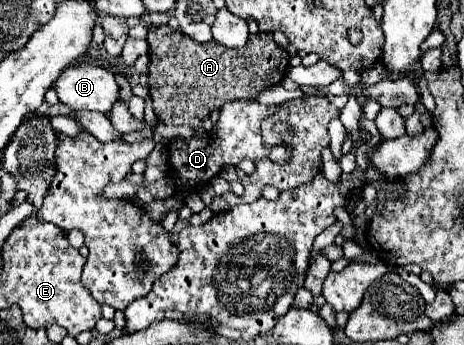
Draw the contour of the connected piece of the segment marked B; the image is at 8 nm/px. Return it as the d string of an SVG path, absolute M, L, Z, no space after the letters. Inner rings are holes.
M92 64L66 68L54 84L62 104L72 110L110 112L120 100L120 84L116 76Z

